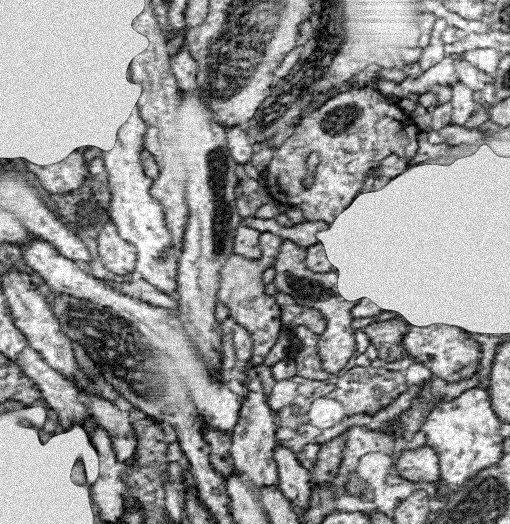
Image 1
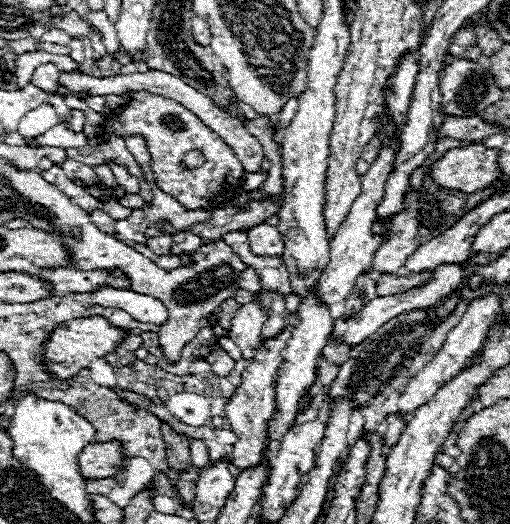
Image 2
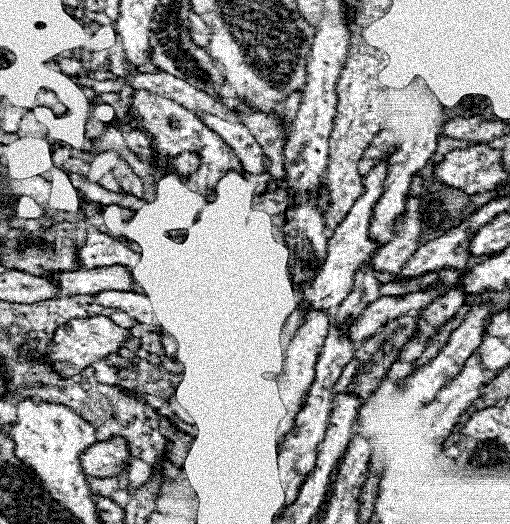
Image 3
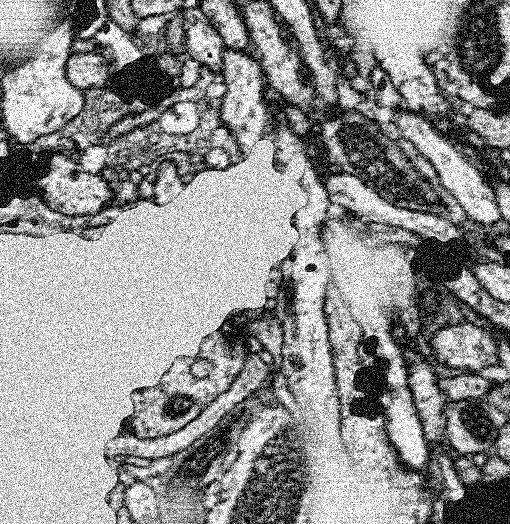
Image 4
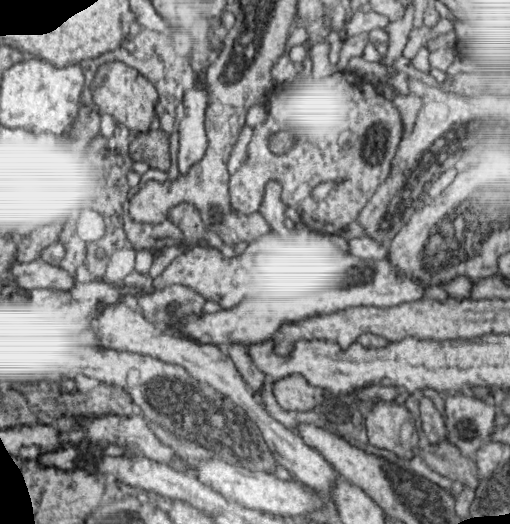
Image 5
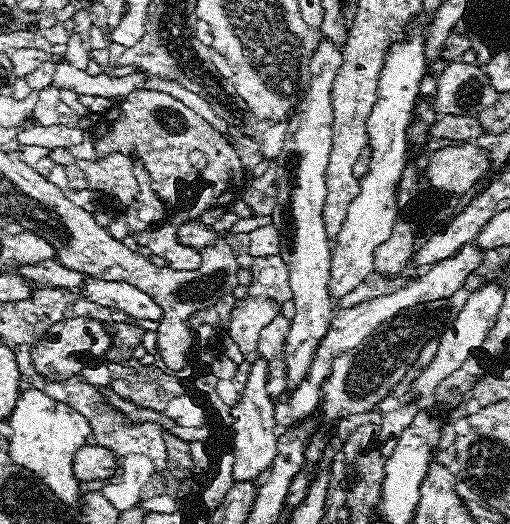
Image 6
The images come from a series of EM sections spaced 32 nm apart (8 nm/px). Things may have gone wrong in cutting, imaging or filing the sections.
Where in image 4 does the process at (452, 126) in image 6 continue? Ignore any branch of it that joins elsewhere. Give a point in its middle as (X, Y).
(470, 385)

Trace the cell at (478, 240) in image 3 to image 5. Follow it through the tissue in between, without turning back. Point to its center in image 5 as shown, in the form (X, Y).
(358, 514)

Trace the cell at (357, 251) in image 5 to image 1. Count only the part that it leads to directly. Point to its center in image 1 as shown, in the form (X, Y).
(239, 146)

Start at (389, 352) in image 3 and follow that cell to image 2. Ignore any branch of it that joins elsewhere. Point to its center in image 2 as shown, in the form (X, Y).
(371, 364)

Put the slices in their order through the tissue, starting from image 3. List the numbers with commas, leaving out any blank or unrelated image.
3, 2, 4, 6, 1, 5

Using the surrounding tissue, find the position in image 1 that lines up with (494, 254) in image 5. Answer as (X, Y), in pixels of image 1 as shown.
(207, 28)

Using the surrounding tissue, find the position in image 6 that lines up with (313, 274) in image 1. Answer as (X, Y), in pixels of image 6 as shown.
(196, 274)

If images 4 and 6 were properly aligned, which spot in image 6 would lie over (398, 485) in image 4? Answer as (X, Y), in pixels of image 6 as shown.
(389, 33)

